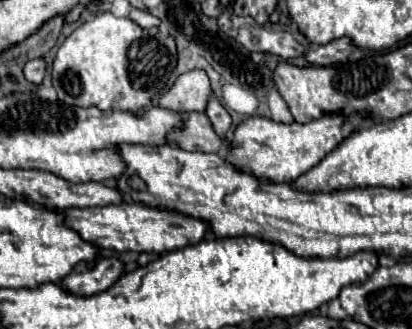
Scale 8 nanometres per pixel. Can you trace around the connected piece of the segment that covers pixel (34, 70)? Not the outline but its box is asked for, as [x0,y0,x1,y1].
[25,58,45,84]

